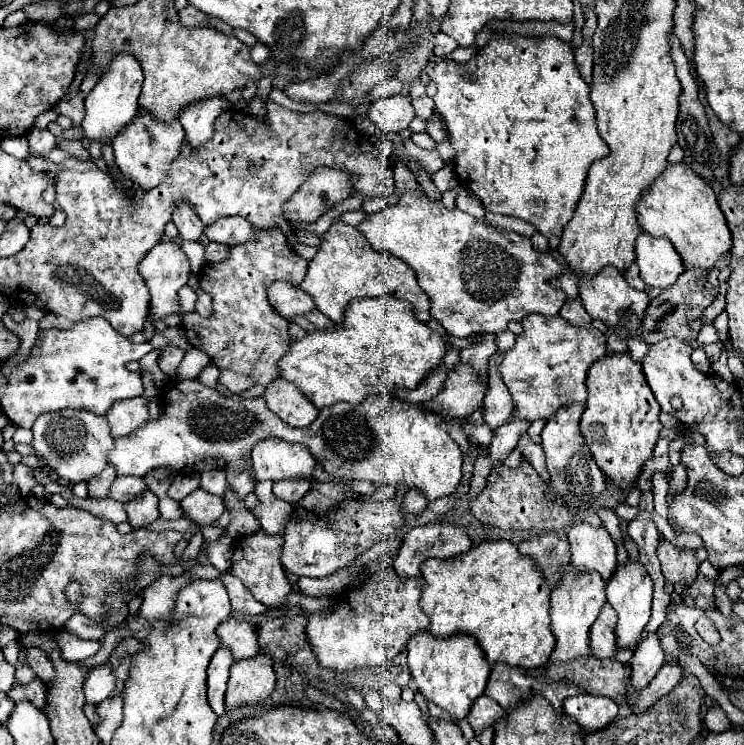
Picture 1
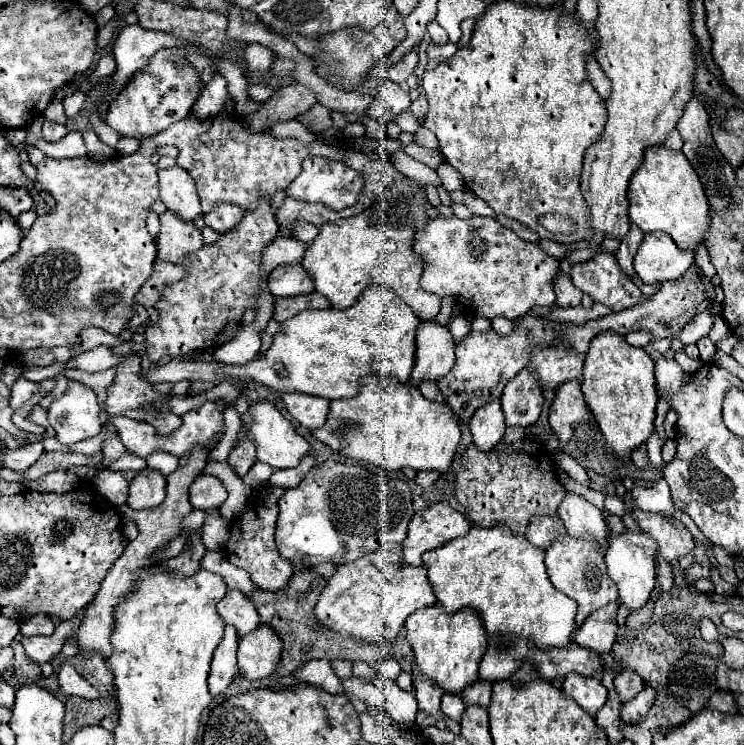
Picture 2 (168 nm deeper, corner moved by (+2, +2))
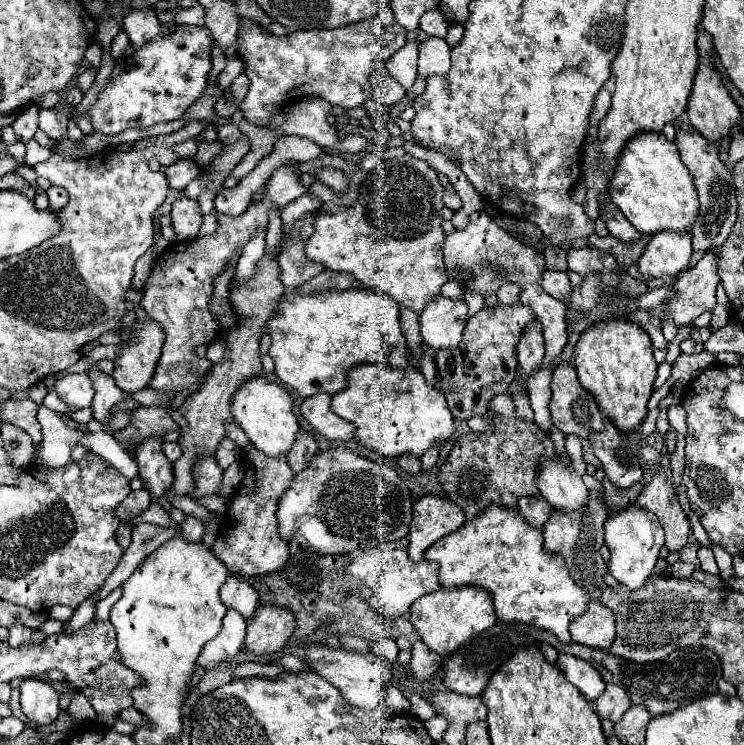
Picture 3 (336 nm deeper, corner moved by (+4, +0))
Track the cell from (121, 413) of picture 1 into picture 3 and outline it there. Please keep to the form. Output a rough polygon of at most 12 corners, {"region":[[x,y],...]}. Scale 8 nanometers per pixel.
{"region":[[146,319],[138,341],[114,359],[114,381],[128,395],[150,385],[162,349],[162,329]]}

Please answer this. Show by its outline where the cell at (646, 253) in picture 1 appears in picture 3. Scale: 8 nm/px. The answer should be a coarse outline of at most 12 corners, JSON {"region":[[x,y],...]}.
{"region":[[660,231],[650,237],[638,271],[672,279],[688,269],[692,235]]}

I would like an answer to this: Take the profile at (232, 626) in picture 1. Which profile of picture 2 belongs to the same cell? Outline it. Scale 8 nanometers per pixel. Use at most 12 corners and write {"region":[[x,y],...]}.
{"region":[[228,591],[218,603],[224,623],[244,637],[260,625],[250,597]]}

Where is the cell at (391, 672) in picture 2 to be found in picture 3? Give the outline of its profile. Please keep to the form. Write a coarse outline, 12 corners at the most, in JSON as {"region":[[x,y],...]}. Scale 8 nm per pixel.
{"region":[[390,639],[372,643],[378,657],[396,661],[398,647]]}

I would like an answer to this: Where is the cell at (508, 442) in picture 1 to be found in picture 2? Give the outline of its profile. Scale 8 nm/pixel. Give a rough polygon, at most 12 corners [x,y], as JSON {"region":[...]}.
{"region":[[522,369],[500,401],[508,427],[538,421],[544,395]]}

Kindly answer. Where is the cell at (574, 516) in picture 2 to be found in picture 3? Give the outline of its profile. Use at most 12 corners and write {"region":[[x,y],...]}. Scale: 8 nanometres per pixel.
{"region":[[542,459],[536,479],[542,497],[560,511],[588,503],[572,465]]}

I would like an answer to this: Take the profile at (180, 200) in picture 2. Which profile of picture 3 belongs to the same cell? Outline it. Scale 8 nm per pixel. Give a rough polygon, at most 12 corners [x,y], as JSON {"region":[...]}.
{"region":[[178,159],[164,173],[168,187],[182,191],[198,177],[192,159]]}

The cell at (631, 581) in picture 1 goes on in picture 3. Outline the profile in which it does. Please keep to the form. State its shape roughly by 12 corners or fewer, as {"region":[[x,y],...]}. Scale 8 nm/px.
{"region":[[636,505],[604,523],[608,573],[644,587],[664,545],[658,517]]}

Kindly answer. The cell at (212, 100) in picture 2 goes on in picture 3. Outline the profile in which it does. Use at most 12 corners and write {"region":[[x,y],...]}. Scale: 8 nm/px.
{"region":[[240,57],[230,59],[218,75],[218,87],[228,89],[244,71]]}

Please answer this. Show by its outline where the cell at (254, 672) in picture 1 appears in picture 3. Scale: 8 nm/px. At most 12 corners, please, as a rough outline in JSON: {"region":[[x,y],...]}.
{"region":[[258,607],[248,621],[246,651],[278,653],[294,629],[280,607]]}

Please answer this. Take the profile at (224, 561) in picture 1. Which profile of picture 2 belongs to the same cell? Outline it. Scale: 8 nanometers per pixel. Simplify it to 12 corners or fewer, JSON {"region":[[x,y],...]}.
{"region":[[206,513],[202,539],[206,549],[220,551],[230,535],[228,521]]}

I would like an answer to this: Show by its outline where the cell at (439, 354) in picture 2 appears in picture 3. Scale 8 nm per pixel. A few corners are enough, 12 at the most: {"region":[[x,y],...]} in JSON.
{"region":[[440,295],[418,319],[436,351],[458,347],[468,307]]}

